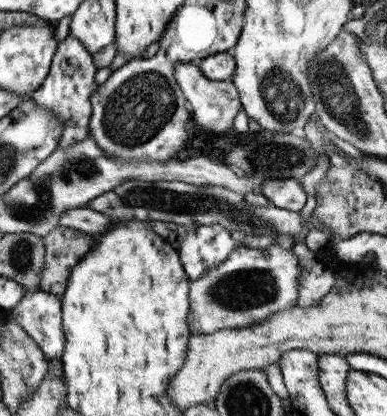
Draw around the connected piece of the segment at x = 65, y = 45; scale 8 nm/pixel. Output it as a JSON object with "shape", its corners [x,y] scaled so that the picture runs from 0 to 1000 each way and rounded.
{"shape":[[[176,84],[165,99],[152,101],[150,130],[132,151],[129,178],[80,233],[96,257],[140,267],[140,274],[163,288],[163,325],[147,356],[194,349],[194,341],[212,341],[230,329],[233,284],[240,281],[240,252],[233,240],[258,209],[245,197],[251,173],[253,163],[240,151],[238,130],[225,123],[209,96]]]}

